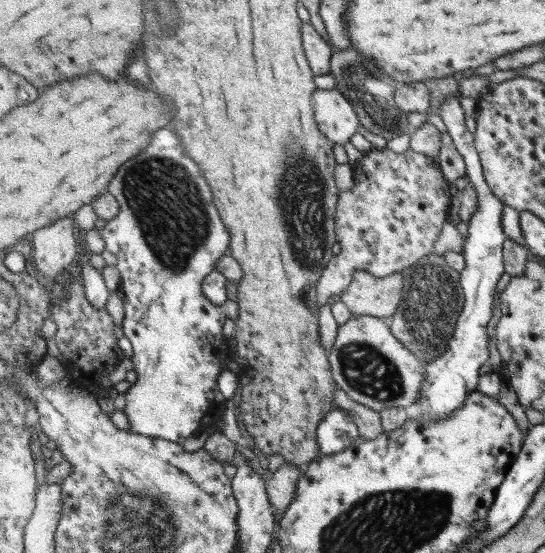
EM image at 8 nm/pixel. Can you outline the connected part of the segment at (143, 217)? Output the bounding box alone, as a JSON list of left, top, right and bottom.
[102,129,231,443]

